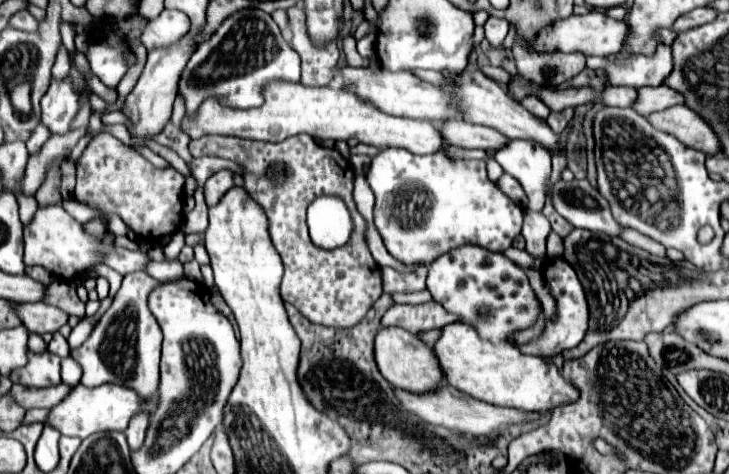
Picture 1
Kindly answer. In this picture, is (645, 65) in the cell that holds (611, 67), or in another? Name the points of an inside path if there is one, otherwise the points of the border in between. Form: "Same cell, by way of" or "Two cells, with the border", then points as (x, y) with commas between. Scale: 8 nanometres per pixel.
Same cell, by way of (638, 73)

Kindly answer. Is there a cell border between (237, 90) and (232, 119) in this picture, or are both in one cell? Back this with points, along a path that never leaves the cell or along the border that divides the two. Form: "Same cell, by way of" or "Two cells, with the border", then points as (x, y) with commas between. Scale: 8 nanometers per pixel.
Two cells, with the border (208, 100), (216, 99), (217, 103), (221, 104), (221, 107), (235, 109), (257, 108), (263, 104)

